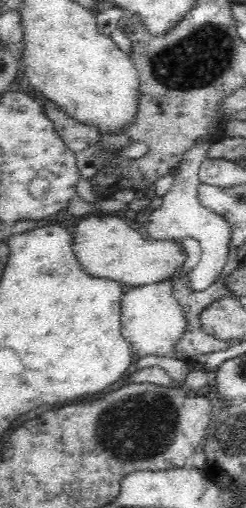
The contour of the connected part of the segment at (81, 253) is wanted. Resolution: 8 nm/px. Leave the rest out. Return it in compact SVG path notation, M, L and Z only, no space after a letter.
M116 214L106 217L90 215L74 226L72 250L82 270L94 278L106 278L135 288L179 275L186 260L182 246L174 240L156 242L144 238L129 222L129 219Z

